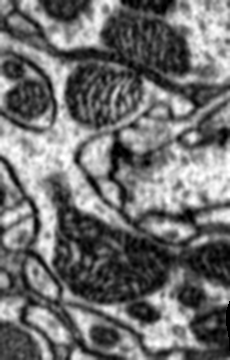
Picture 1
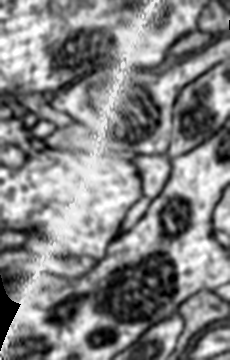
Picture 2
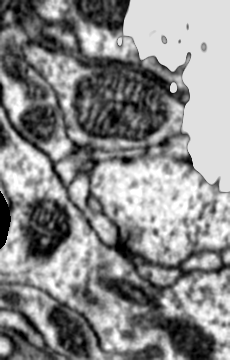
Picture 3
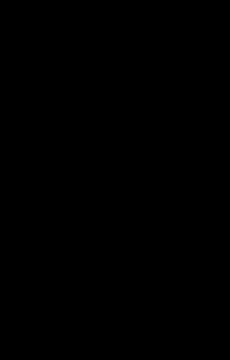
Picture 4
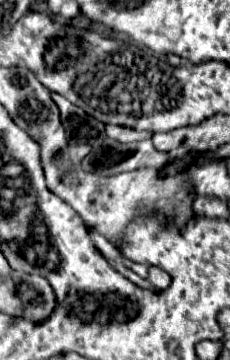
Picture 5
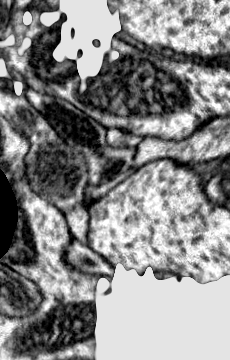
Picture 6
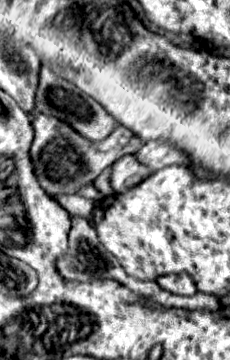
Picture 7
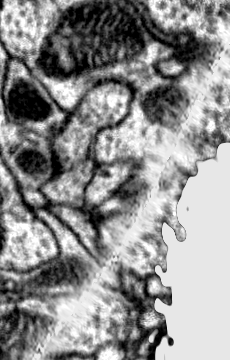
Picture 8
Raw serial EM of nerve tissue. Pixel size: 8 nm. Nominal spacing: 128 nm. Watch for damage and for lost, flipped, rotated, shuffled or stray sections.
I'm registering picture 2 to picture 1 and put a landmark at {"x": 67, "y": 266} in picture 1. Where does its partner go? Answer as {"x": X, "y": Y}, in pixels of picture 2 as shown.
{"x": 162, "y": 290}

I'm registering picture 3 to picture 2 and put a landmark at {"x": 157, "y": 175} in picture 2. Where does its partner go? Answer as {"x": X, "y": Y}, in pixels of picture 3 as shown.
{"x": 81, "y": 177}

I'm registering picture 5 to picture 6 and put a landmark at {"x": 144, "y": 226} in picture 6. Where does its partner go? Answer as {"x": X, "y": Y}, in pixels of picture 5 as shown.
{"x": 141, "y": 224}

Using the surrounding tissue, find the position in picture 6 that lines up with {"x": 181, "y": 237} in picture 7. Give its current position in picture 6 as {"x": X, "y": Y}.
{"x": 167, "y": 237}

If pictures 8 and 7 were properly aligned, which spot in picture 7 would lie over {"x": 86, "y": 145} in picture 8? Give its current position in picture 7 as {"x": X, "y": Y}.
{"x": 108, "y": 139}

